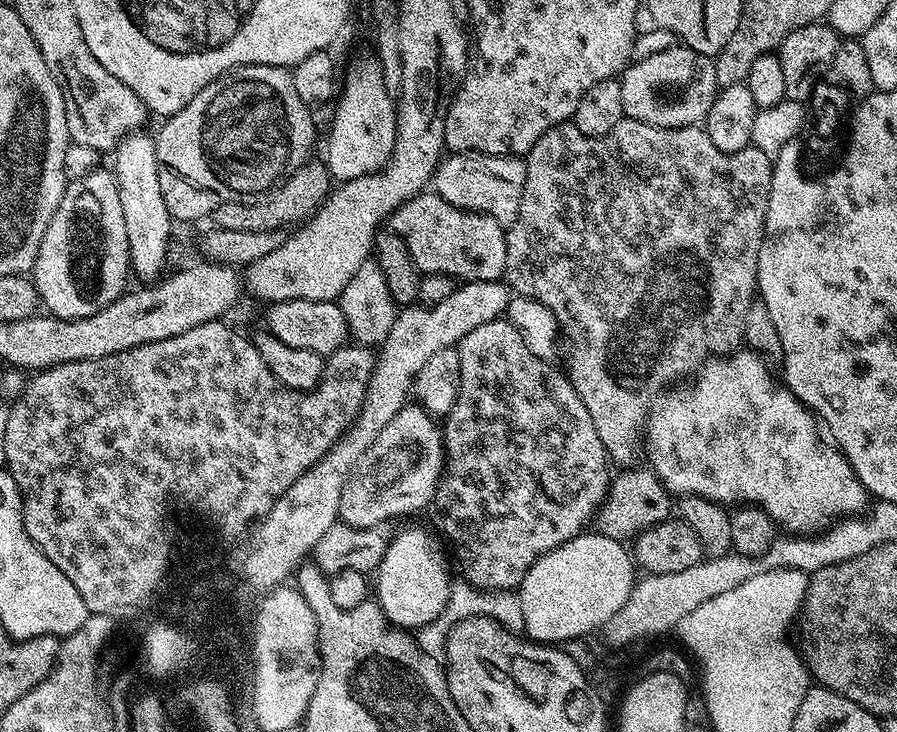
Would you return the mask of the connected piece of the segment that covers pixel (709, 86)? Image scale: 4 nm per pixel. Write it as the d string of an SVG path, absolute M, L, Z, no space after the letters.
M683 46L662 50L662 54L629 63L623 69L620 85L625 117L659 128L699 125L718 95L715 63Z

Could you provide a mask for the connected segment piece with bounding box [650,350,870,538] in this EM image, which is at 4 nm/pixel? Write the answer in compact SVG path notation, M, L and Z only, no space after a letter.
M751 350L731 358L705 359L704 373L697 378L696 389L689 396L672 396L661 408L651 409L650 468L677 497L701 496L725 506L755 506L785 533L808 538L845 518L859 517L869 507L870 493L854 474L843 452L831 443L820 441L821 425L817 417L805 408L791 387L779 388L772 381L768 366L769 361L763 355Z

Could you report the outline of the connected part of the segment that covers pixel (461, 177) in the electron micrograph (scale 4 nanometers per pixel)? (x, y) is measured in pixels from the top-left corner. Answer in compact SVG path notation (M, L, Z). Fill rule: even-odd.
M461 152L449 155L434 173L434 190L439 196L446 198L446 202L465 208L467 212L485 212L505 226L513 224L518 218L518 206L522 202L522 190L525 186L526 163L515 156Z

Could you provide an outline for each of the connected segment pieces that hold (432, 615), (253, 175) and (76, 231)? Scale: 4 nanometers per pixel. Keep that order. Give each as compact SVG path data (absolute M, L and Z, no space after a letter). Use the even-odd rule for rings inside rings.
M408 528L401 536L391 537L380 567L374 573L374 600L389 624L413 630L438 619L444 607L449 607L449 591L444 548L426 529Z
M241 64L211 80L185 108L161 123L164 125L160 133L154 136L156 158L163 167L191 176L197 183L207 184L210 191L217 192L225 182L234 194L271 189L289 171L291 160L300 162L307 157L304 155L316 136L311 115L308 105L298 98L298 90L294 90L292 73L288 68L275 68L272 64Z
M93 170L87 172L82 178L72 180L65 187L64 197L58 206L58 210L54 214L54 218L50 222L50 226L46 230L46 234L42 238L42 246L36 255L36 267L34 269L34 283L36 289L40 291L40 299L43 307L47 309L53 316L59 316L62 320L81 320L82 318L90 318L94 314L98 314L98 310L102 310L107 304L113 304L119 296L123 296L126 291L128 276L130 277L130 257L128 255L128 239L126 238L126 218L122 218L122 202L120 201L120 192L116 188L116 177L111 171L100 172L101 170Z

